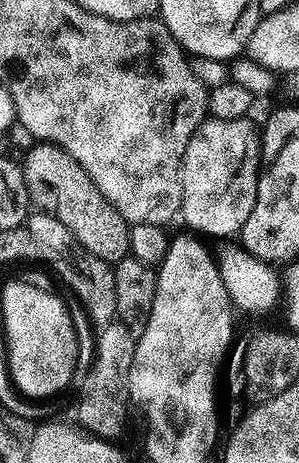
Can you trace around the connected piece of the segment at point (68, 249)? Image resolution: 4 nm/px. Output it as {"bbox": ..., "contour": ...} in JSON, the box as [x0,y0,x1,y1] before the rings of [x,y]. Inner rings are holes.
{"bbox":[24,210,117,329],"contour":[[[34,210],[26,219],[24,226],[38,243],[42,243],[46,249],[51,249],[58,273],[69,282],[71,290],[77,291],[77,299],[85,306],[90,321],[95,325],[94,328],[100,329],[114,322],[117,319],[117,306],[113,267],[95,257],[95,253],[87,253],[87,249],[83,249],[79,241],[75,241],[75,237],[67,229],[67,225],[59,221],[59,217],[48,215],[45,211]]]}

